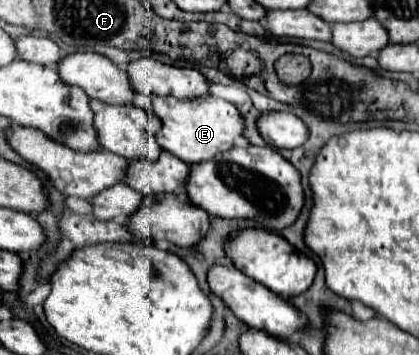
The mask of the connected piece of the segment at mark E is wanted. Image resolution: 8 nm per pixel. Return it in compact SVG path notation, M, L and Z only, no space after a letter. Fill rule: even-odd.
M154 95L152 109L162 119L162 129L156 133L158 145L188 165L212 161L216 155L230 151L234 147L234 141L244 135L244 117L236 105L214 95L196 101Z

